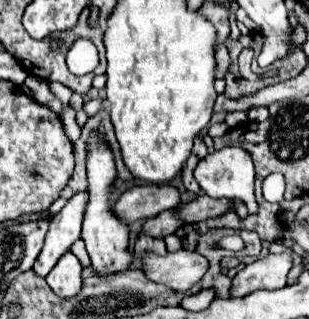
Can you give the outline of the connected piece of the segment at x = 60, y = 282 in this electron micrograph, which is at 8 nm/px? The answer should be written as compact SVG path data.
M66 253L46 277L50 289L60 297L68 299L82 289L82 265L74 253Z

